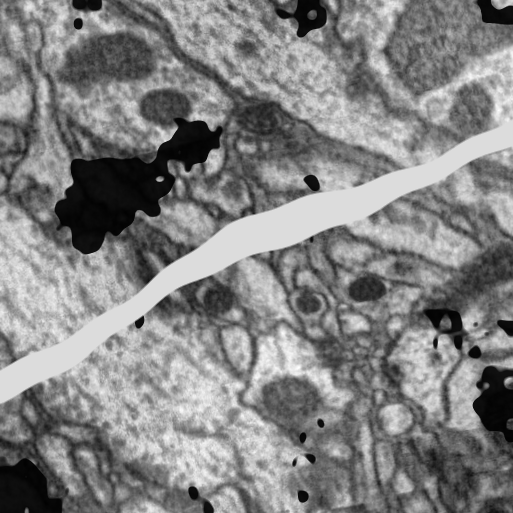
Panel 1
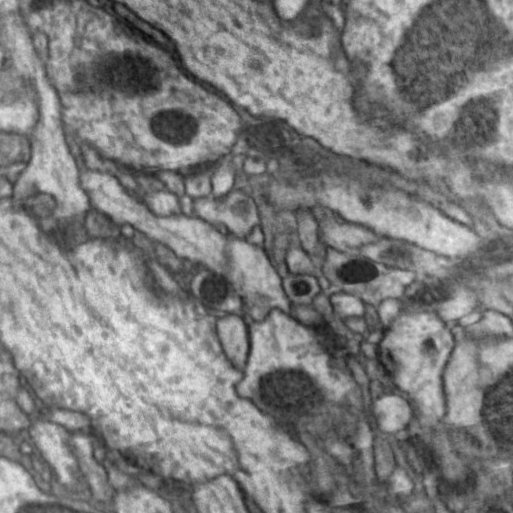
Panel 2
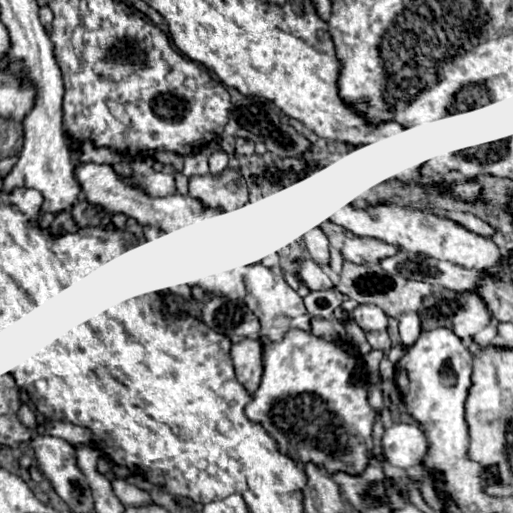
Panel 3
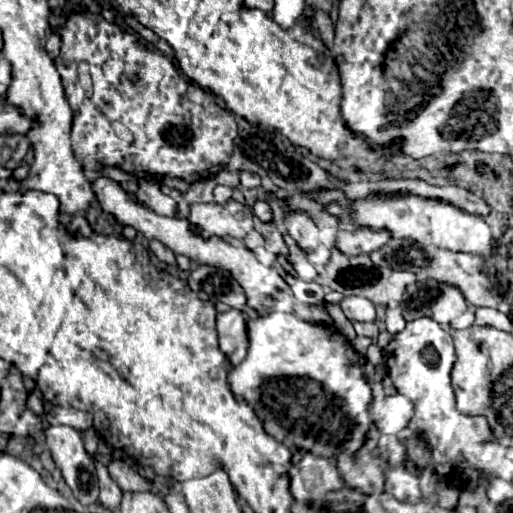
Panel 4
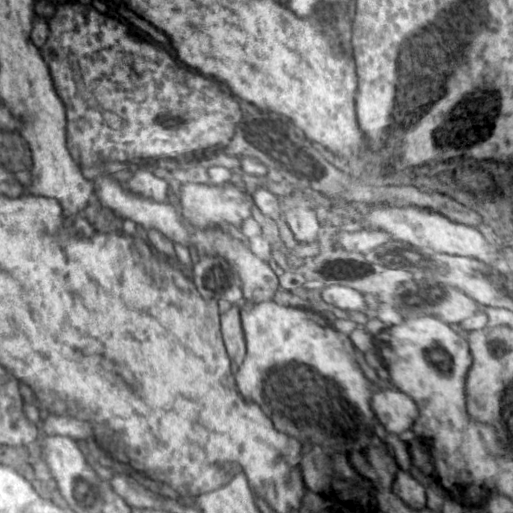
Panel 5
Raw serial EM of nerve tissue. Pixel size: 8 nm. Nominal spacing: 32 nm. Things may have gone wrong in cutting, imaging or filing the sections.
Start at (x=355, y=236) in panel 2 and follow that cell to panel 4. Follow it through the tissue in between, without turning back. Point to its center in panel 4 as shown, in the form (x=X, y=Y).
(x=354, y=243)

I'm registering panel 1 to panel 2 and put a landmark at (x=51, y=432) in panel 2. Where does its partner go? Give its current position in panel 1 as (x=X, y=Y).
(x=57, y=446)

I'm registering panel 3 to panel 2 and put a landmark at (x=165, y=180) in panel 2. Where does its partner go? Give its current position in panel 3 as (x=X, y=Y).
(x=163, y=161)

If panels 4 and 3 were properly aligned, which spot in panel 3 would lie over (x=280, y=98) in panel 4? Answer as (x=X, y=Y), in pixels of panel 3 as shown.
(x=274, y=73)

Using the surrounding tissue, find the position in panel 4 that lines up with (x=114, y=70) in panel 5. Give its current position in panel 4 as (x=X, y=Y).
(x=121, y=79)

